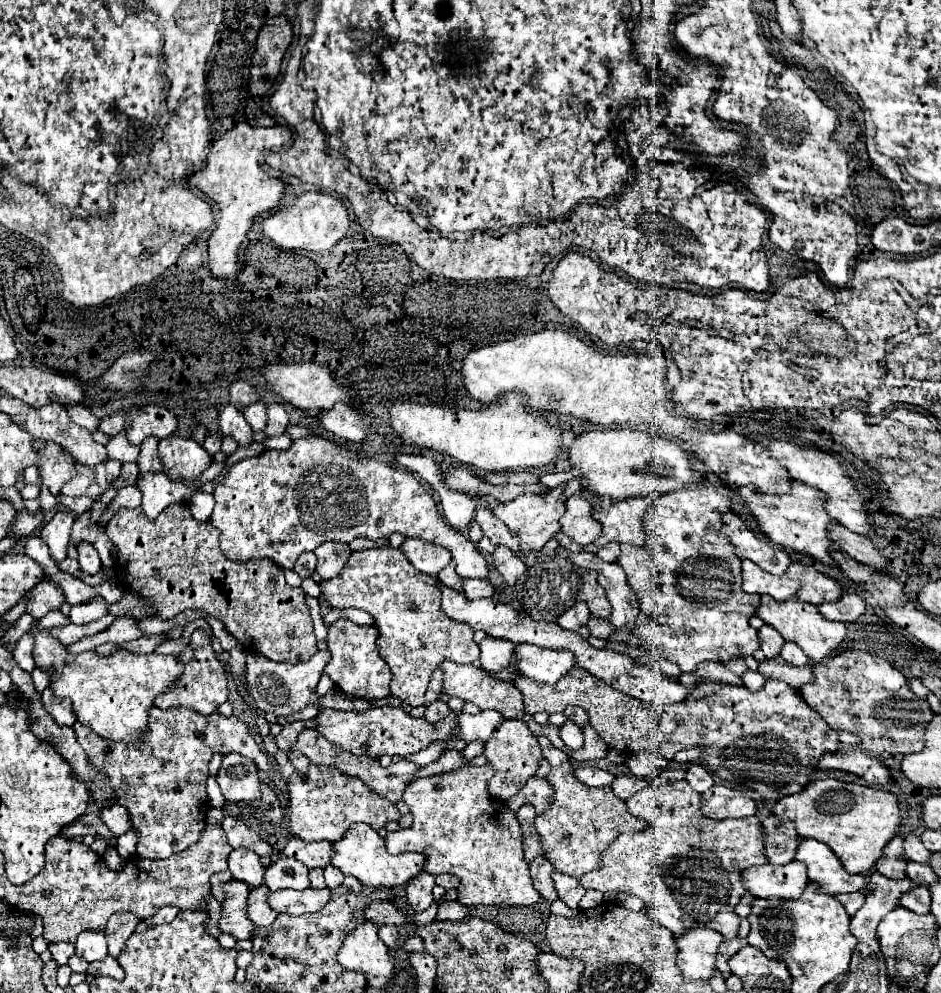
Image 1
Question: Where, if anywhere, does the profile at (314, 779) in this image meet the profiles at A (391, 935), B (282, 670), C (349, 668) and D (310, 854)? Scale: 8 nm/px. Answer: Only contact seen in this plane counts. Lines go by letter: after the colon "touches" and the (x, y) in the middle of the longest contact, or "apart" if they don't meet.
A: apart
B: apart
C: apart
D: touches (311, 841)

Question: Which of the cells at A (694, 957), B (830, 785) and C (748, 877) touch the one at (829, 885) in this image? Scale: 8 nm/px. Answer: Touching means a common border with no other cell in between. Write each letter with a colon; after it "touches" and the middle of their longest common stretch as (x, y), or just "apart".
A: apart
B: touches (834, 855)
C: touches (805, 866)

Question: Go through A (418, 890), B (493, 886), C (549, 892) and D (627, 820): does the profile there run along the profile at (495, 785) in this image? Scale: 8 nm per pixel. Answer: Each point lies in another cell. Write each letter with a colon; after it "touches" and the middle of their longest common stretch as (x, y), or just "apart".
A: apart
B: touches (489, 781)
C: apart
D: touches (540, 746)

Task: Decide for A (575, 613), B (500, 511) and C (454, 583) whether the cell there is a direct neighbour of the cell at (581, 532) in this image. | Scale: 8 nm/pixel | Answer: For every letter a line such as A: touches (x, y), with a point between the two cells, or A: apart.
A: apart
B: touches (561, 515)
C: apart

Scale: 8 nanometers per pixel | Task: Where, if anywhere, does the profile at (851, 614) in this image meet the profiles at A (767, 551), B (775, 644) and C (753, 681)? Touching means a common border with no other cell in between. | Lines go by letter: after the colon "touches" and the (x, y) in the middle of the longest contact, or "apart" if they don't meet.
A: apart
B: apart
C: apart

